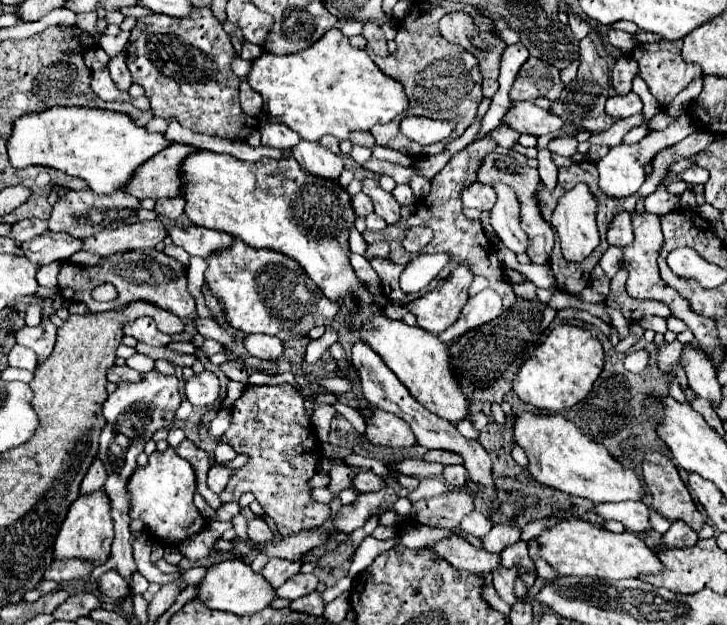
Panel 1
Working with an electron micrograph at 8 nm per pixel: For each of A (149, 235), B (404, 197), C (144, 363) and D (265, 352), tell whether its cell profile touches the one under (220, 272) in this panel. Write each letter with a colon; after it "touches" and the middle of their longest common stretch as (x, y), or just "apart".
A: apart
B: apart
C: apart
D: touches (269, 335)

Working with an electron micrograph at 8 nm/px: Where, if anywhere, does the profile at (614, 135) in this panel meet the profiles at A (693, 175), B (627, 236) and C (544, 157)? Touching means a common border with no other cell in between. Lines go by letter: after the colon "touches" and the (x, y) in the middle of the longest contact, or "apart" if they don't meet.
A: apart
B: apart
C: apart

